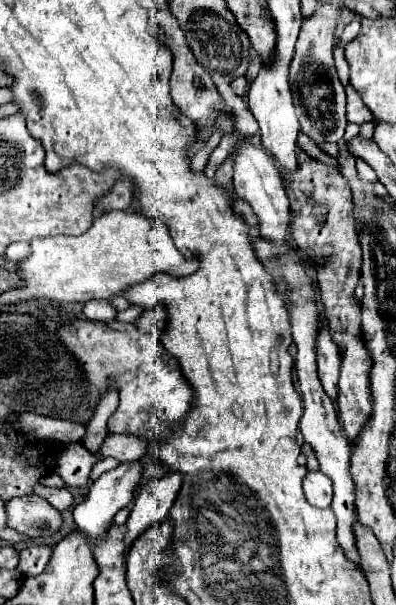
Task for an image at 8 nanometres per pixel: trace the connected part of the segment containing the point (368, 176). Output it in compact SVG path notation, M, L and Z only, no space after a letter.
M355 158L355 160L357 160L357 170L359 170L361 180L363 180L363 182L367 182L367 184L377 182L377 176L375 176L373 168L371 168L371 166L369 166L365 160L361 160L361 158Z

